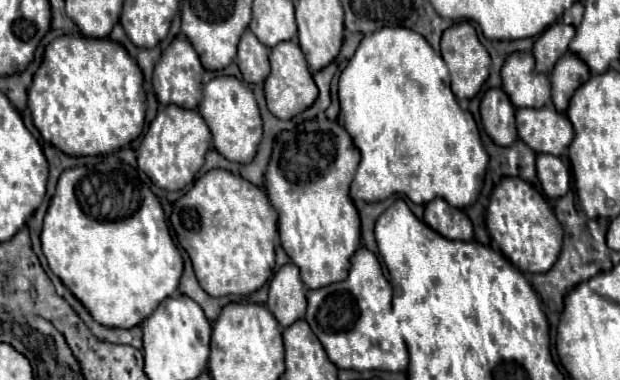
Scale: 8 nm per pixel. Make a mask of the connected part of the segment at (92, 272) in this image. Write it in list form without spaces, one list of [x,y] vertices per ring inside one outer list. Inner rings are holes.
[[[119,159],[115,173],[119,173],[115,181],[117,207],[123,207],[119,211],[127,215],[113,221],[99,221],[85,215],[79,205],[83,187],[79,181],[87,175],[87,167],[65,169],[43,221],[41,247],[49,269],[101,325],[129,329],[139,325],[165,297],[175,293],[183,261],[169,235],[161,203],[147,187],[143,173],[129,165],[129,159]]]

